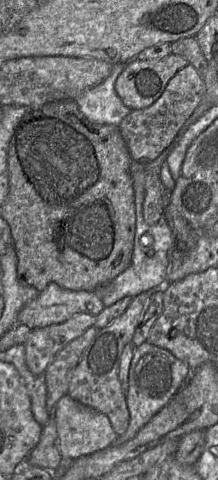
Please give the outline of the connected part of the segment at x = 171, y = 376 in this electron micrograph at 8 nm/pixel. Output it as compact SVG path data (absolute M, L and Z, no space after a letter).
M147 341L134 347L128 386L125 390L129 425L125 433L117 437L113 446L125 444L133 439L152 417L174 397L191 372L187 363L176 358L166 349L154 346Z

